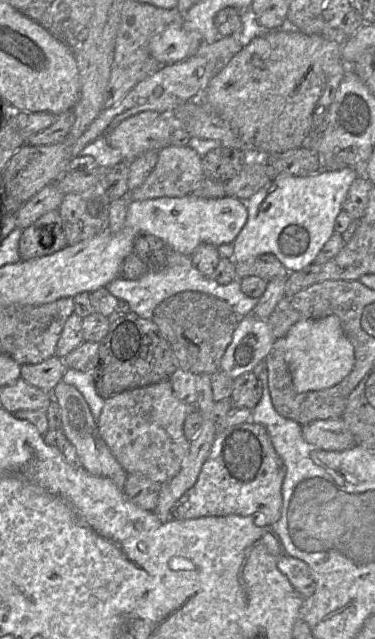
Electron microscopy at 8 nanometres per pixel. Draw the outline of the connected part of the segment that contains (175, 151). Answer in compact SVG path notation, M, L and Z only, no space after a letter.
M167 144L159 150L155 167L145 181L129 192L130 200L146 200L160 197L182 197L190 194L203 180L202 157L189 145Z

